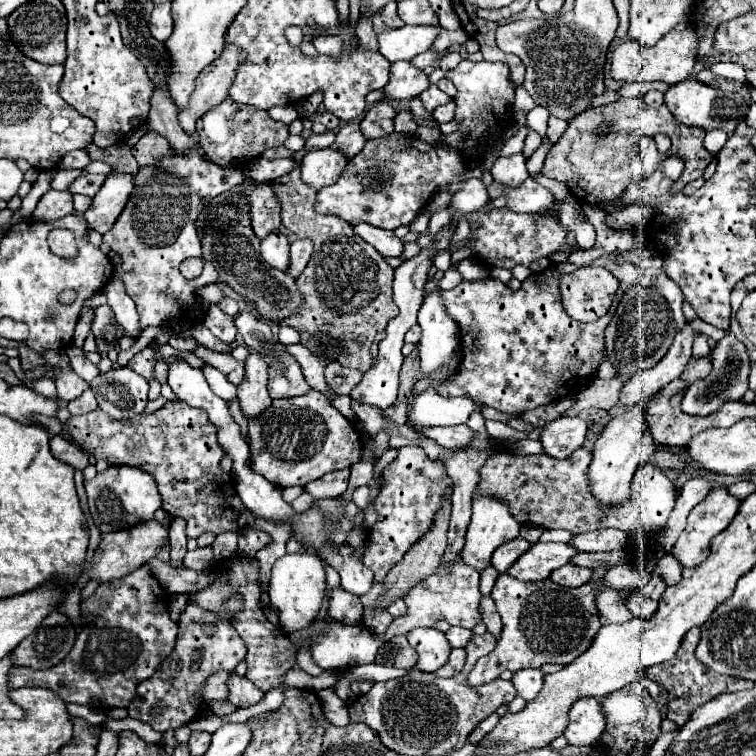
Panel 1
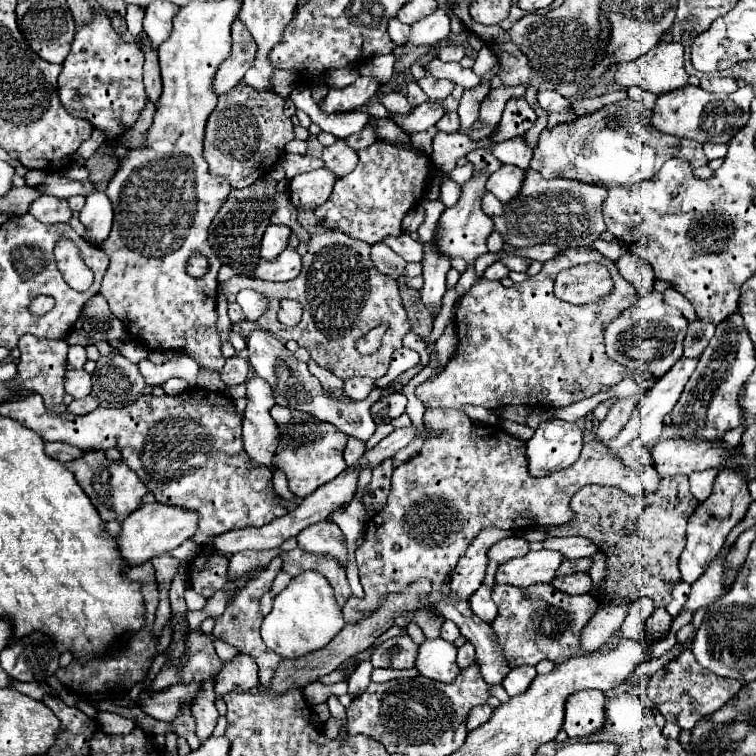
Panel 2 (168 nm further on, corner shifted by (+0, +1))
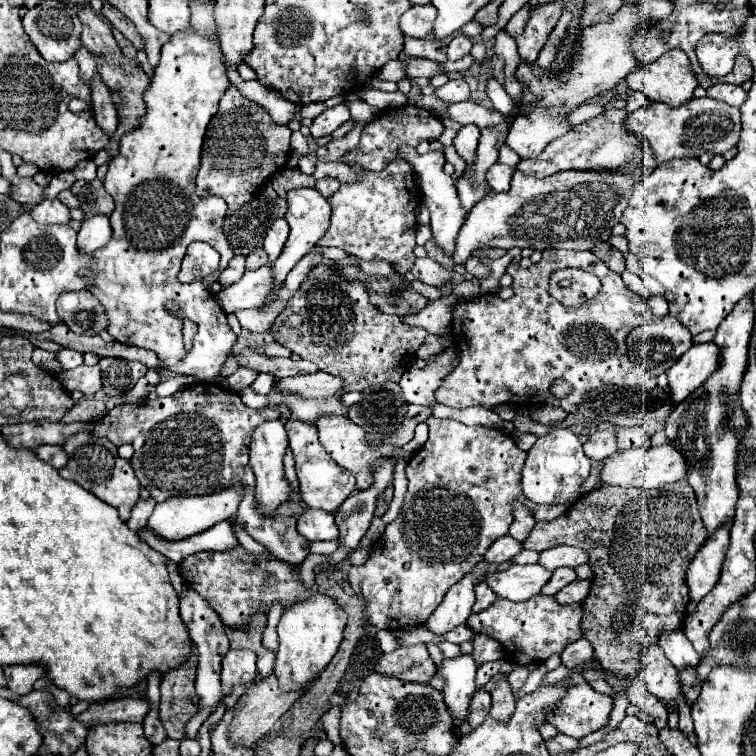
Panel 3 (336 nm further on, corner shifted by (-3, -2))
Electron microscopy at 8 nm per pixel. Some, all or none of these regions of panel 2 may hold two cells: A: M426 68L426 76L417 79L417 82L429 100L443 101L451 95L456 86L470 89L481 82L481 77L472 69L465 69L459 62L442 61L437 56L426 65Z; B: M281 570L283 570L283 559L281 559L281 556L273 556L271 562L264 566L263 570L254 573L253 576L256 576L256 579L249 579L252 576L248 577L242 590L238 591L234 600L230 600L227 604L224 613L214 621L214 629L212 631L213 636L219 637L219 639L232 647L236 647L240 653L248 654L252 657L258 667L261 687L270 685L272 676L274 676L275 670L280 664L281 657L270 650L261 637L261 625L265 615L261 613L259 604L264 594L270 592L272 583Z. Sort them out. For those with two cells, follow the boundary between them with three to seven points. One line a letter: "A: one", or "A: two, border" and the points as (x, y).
A: two, border (427, 74), (436, 78), (446, 78), (457, 85)
B: one

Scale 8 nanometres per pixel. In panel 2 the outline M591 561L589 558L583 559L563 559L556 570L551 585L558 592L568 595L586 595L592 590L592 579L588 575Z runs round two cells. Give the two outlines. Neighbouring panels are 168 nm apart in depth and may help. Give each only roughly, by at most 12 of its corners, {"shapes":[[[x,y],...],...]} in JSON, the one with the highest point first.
{"shapes":[[[563,559],[556,576],[588,572],[591,561]],[[587,572],[554,576],[551,585],[568,595],[586,595],[592,590]]]}

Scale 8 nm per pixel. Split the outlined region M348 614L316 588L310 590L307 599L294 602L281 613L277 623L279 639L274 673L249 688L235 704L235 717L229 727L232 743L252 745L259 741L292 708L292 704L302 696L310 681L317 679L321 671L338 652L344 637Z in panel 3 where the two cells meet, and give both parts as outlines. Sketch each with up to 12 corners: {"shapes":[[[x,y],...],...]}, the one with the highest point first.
{"shapes":[[[316,588],[284,609],[274,669],[300,690],[338,652],[347,612]],[[275,673],[235,704],[232,743],[259,741],[305,693]]]}

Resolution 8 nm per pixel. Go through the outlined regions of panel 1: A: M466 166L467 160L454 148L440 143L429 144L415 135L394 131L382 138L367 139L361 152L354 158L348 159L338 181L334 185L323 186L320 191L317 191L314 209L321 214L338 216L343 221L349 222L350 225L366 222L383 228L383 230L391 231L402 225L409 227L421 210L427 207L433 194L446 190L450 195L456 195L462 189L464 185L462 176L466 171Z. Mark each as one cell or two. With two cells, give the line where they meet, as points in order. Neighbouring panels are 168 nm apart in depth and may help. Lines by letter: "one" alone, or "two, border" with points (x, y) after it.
A: one

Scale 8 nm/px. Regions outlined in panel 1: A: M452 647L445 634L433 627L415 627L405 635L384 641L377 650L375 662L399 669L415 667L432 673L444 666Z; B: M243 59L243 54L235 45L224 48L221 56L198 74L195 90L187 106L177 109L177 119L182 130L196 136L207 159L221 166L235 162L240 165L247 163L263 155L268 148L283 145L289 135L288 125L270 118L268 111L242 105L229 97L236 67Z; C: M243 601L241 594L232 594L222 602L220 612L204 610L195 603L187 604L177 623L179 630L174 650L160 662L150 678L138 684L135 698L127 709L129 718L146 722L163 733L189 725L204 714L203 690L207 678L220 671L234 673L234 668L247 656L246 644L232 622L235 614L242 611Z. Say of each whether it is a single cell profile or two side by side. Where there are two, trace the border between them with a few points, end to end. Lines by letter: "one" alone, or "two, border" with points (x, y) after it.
A: two, border (405, 635), (404, 637), (407, 642), (417, 653), (415, 666)
B: two, border (228, 97), (225, 97), (208, 109), (196, 121), (194, 127), (196, 135)
C: one

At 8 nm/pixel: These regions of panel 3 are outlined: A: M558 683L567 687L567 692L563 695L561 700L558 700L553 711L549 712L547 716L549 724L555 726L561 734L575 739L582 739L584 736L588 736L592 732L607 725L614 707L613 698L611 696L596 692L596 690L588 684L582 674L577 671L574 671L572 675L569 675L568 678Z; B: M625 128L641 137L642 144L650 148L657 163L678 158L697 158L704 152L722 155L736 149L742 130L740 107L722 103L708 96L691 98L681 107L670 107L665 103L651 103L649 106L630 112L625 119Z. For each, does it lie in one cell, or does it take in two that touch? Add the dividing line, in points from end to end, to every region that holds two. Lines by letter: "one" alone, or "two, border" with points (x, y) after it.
A: one
B: one

